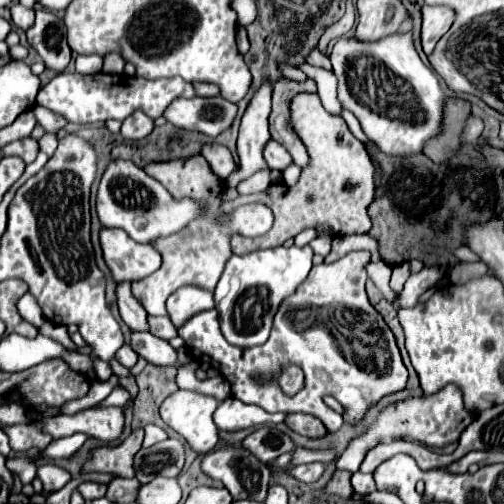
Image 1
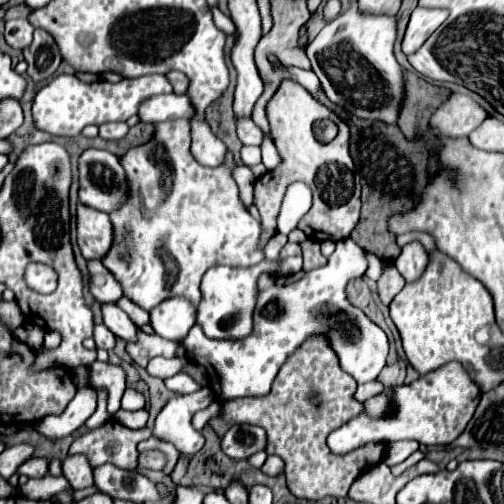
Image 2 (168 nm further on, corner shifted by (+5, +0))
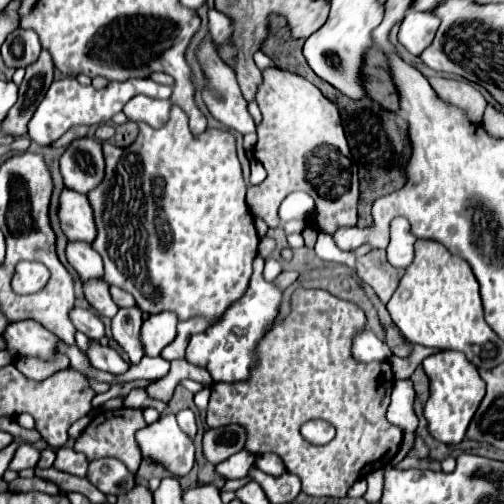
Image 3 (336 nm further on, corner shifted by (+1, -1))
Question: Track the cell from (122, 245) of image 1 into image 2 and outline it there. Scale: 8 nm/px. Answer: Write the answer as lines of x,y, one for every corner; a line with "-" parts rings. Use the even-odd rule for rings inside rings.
80,203
76,207
76,243
84,259
102,259
112,243
110,217

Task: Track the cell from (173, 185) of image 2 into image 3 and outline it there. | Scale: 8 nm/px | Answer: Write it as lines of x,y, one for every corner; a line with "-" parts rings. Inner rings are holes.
172,106
170,122
164,128
156,130
144,122
140,122
138,126
140,126
140,134
138,134
136,142
128,148
116,148
116,146
104,142
102,148
104,148
104,158
106,158
106,176
104,176
102,184
88,194
92,210
94,210
94,218
96,218
96,228
98,228
98,236
92,244
92,248
104,260
104,280
110,286
118,286
118,288
130,292
136,298
138,308
148,314
158,314
162,310
170,310
170,312
176,312
180,320
188,320
194,316
206,316
206,318
220,316
222,312
226,312
226,308
230,308
230,304
234,304
234,300
240,300
244,296
246,286
252,276
252,262
258,254
258,242
260,242
256,226
254,226
254,218
244,200
246,184
244,184
242,168
240,168
240,162
236,156
236,138
230,132
214,130
214,128
208,128
198,138
192,136
192,132
188,128
188,116
178,106

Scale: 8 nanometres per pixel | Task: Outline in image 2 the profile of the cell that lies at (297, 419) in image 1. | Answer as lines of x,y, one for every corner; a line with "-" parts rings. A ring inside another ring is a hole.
312,335
280,367
268,395
222,401
220,419
226,423
258,425
266,431
264,451
284,459
286,481
292,495
310,501
346,497
350,485
386,455
386,443
376,441
340,455
340,461
336,461
336,455
326,445
326,435
332,429
338,429
362,413
364,405
354,399
356,387
356,381
338,365
338,357
330,347
328,337
-
314,399
320,399
320,403
314,403

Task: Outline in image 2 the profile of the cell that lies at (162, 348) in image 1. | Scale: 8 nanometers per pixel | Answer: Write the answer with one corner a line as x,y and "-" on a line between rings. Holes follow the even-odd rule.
102,303
102,317
104,317
104,325
118,337
122,339
134,339
134,323
130,321
130,317
116,305
116,303

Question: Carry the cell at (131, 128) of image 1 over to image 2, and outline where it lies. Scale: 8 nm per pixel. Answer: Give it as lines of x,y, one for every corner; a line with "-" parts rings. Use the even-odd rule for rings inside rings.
106,123
100,127
98,137
102,139
122,139
128,133
128,125
126,123

